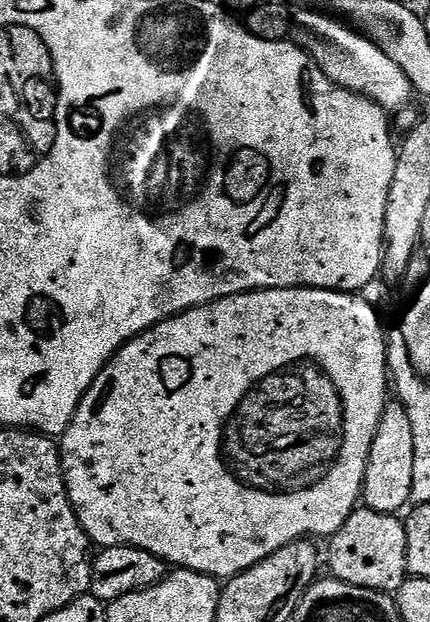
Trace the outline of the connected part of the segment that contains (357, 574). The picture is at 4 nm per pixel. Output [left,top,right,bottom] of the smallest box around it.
[330,507,408,594]

